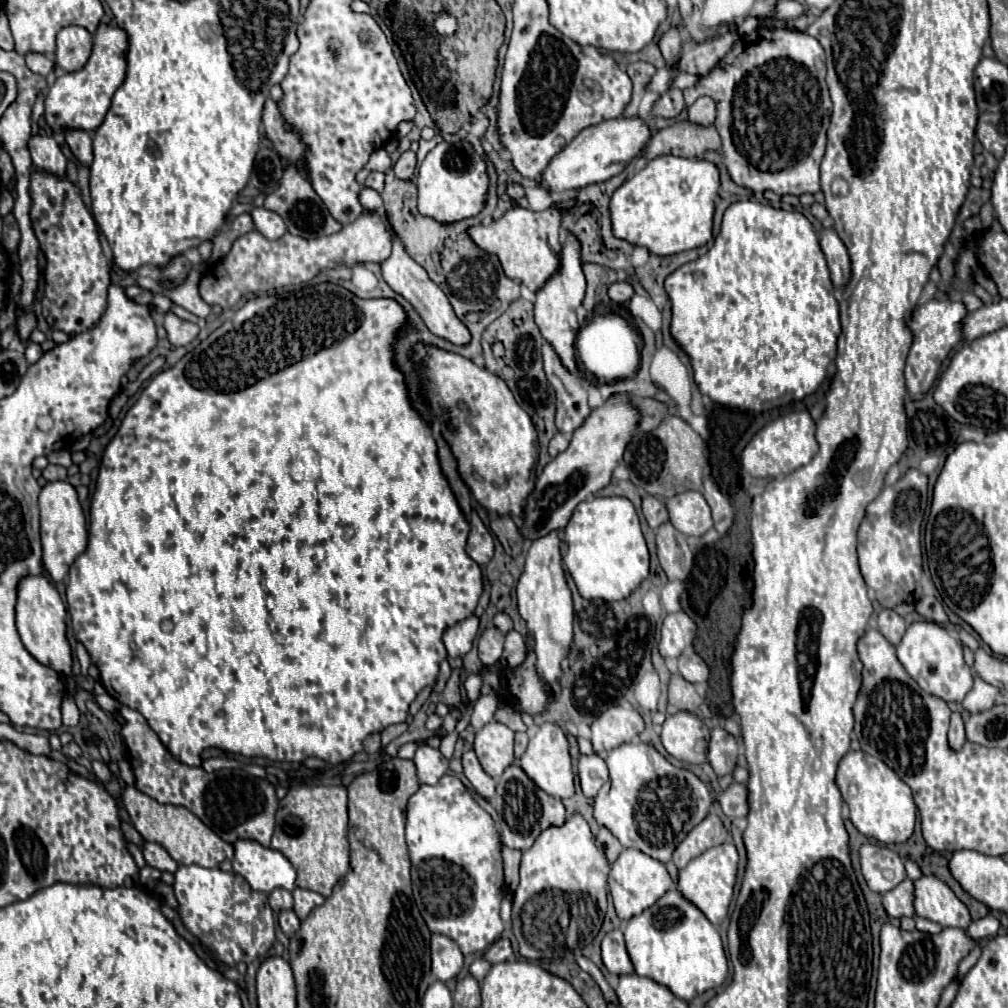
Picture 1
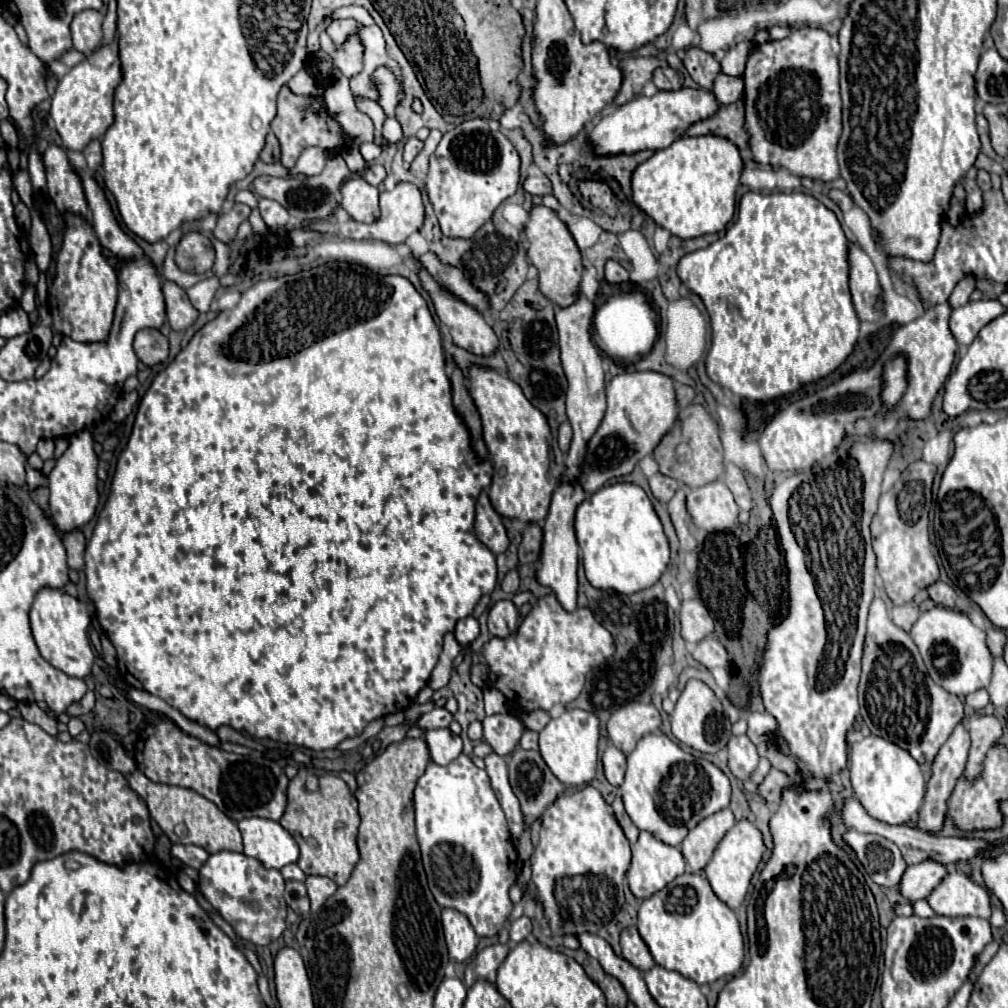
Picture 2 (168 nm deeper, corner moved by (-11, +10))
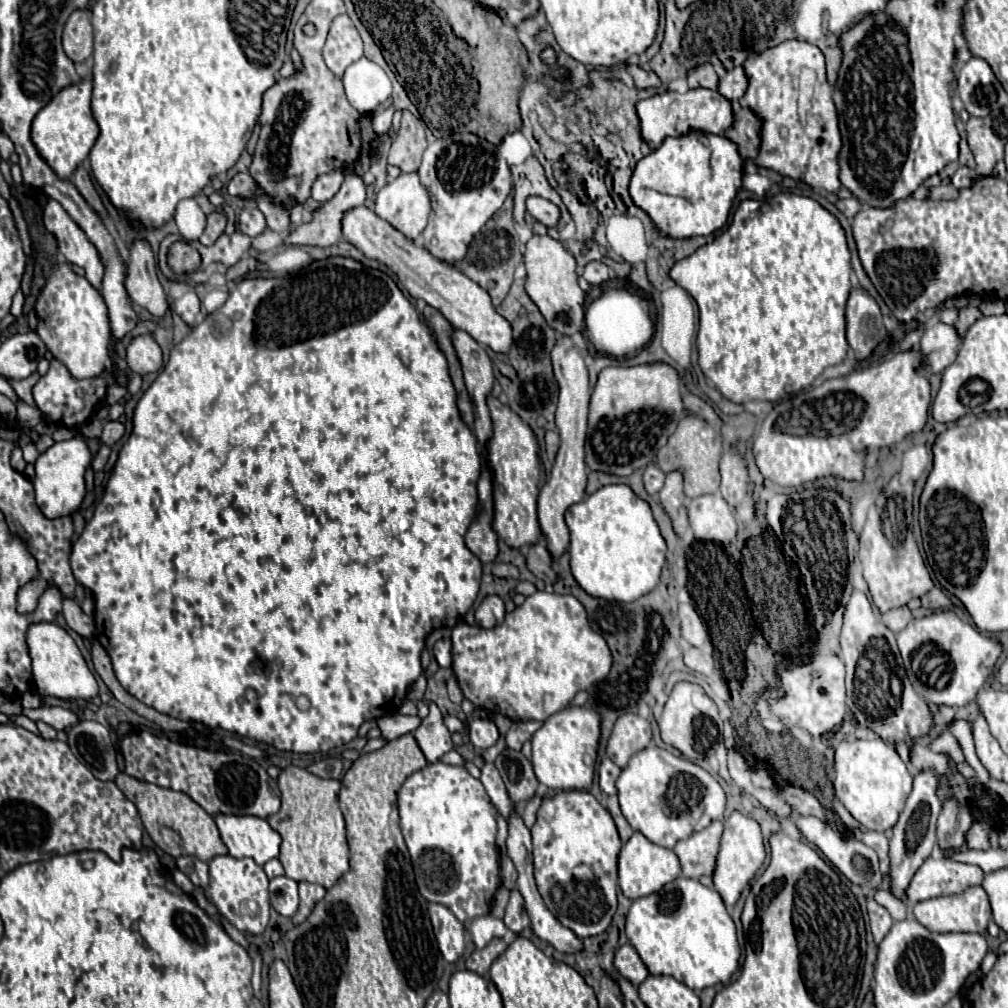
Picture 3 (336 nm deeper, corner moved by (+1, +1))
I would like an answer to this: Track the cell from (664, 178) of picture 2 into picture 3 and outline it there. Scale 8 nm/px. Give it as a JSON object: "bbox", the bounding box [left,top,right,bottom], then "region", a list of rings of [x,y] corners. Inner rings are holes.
{"bbox":[630,131,744,239],"region":[[[688,131],[686,135],[664,139],[664,143],[658,149],[654,149],[650,155],[638,161],[630,181],[630,195],[634,203],[650,215],[654,225],[660,231],[668,233],[670,237],[686,239],[696,235],[710,235],[728,221],[732,201],[742,185],[742,167],[744,167],[744,161],[734,141],[714,133]]]}

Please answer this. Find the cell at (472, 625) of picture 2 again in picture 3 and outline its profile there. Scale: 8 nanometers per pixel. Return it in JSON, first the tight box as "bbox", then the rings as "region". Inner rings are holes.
{"bbox":[432,639,452,667],"region":[[[440,639],[440,641],[434,643],[432,653],[434,653],[434,657],[436,657],[436,661],[438,661],[440,667],[450,667],[452,665],[452,653],[450,653],[450,649],[452,649],[450,639]]]}

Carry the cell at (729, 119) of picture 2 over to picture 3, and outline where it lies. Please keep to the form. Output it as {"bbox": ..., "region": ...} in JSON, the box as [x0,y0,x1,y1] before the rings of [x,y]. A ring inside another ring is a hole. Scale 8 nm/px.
{"bbox":[726,103,758,159],"region":[[[734,103],[734,115],[736,115],[736,121],[734,121],[734,127],[730,127],[726,131],[726,137],[732,139],[738,149],[740,149],[740,155],[744,159],[756,159],[758,155],[758,117],[754,117],[754,113],[750,113],[750,109],[744,109],[740,107],[738,103]]]}

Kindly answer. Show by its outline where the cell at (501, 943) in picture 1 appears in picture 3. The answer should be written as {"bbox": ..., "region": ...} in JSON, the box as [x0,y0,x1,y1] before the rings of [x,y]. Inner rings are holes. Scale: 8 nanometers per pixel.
{"bbox":[504,889,530,933],"region":[[[512,889],[510,893],[510,903],[506,907],[506,915],[504,915],[504,923],[508,925],[510,931],[520,933],[524,927],[530,927],[530,919],[524,907],[524,899],[518,893],[518,889]]]}

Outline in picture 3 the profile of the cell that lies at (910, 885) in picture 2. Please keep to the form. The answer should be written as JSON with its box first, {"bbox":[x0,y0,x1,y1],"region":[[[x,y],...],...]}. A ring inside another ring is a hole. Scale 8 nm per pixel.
{"bbox":[908,855,984,903],"region":[[[948,855],[928,857],[922,867],[916,871],[912,883],[908,885],[908,901],[918,903],[932,897],[956,895],[968,887],[982,885],[984,871],[976,865],[960,863]]]}

